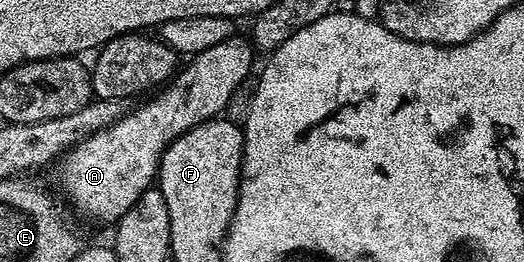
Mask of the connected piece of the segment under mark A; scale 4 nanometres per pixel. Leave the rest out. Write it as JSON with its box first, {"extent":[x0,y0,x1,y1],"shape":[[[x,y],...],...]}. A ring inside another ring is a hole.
{"extent":[60,34,254,226],"shape":[[[241,34],[216,42],[216,46],[208,46],[208,50],[189,57],[165,87],[146,98],[151,100],[144,101],[139,108],[138,105],[131,107],[114,124],[71,147],[60,160],[62,188],[66,191],[69,207],[79,217],[87,216],[107,226],[113,225],[128,206],[132,206],[132,202],[155,183],[158,164],[168,145],[192,126],[225,113],[232,90],[251,79],[254,56],[253,43]]]}

